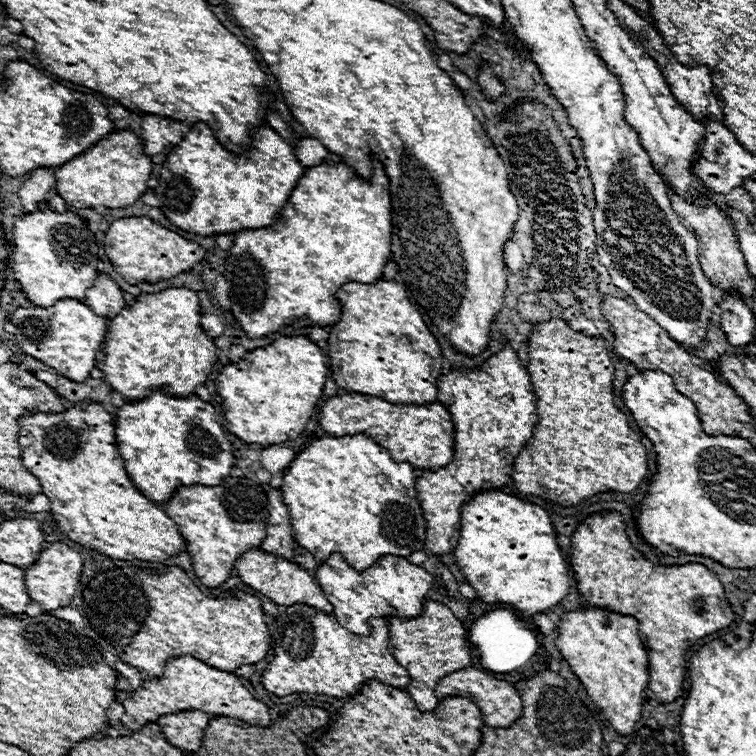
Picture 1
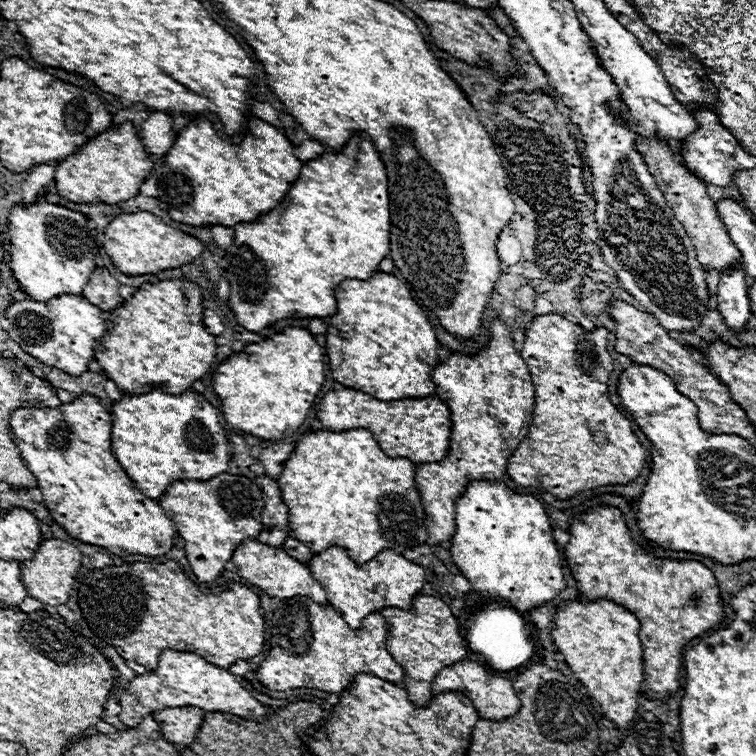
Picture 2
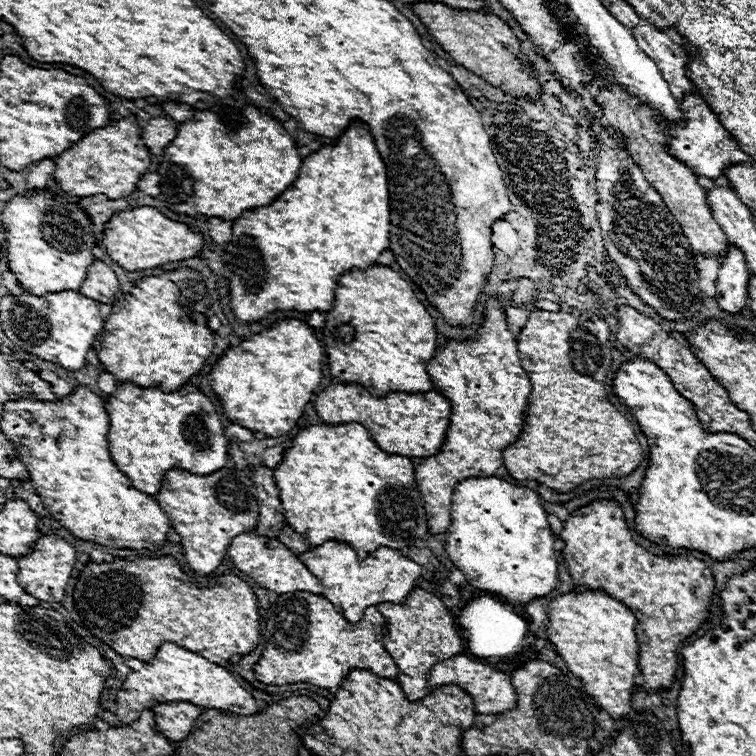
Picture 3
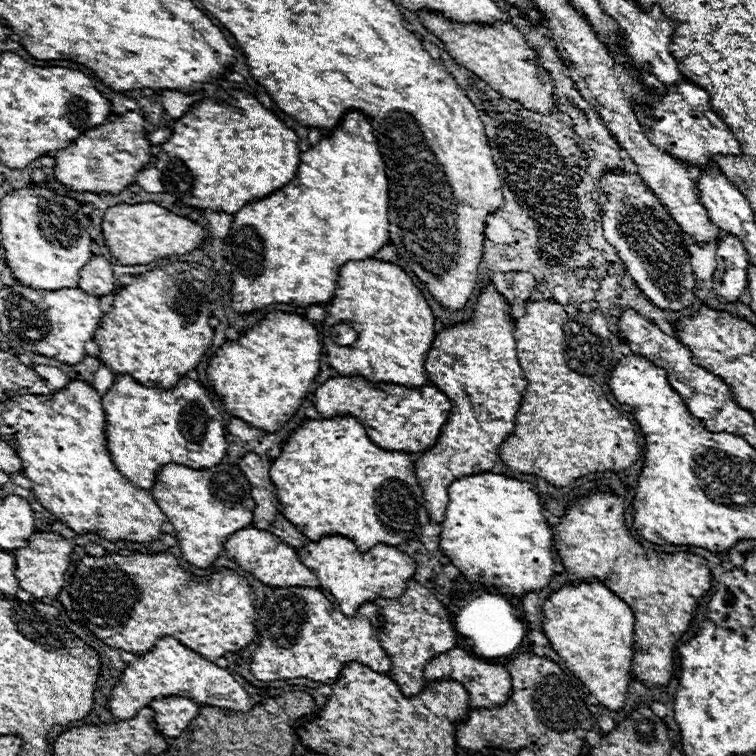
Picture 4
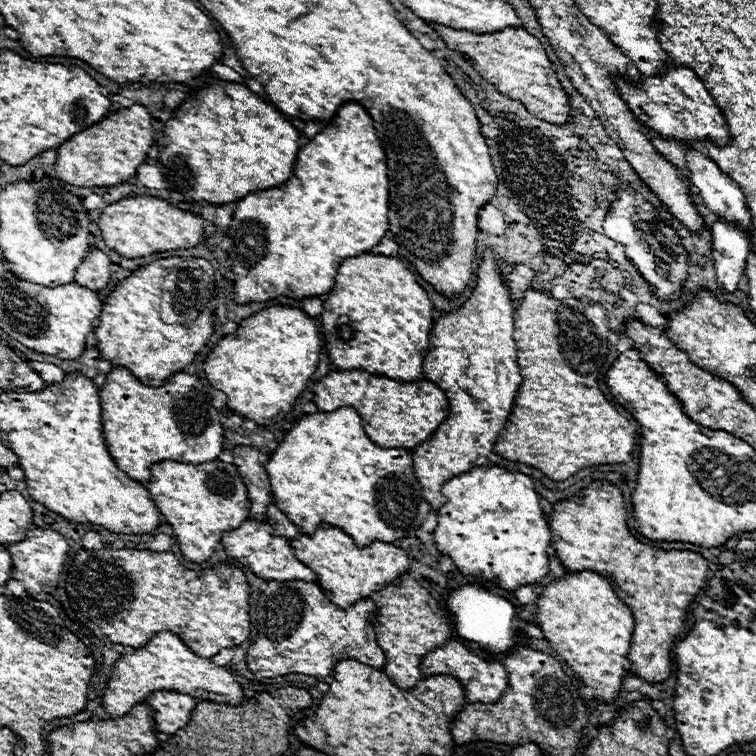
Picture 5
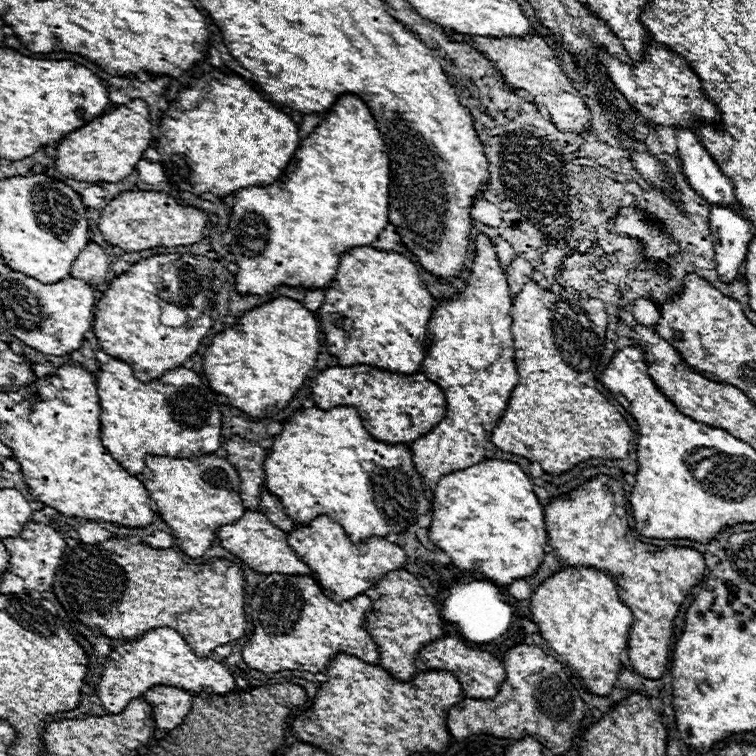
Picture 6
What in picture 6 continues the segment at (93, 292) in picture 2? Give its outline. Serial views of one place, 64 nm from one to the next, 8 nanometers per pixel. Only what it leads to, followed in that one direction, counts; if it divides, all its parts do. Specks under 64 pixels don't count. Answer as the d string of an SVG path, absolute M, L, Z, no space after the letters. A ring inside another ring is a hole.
M88 242L86 248L84 248L84 250L78 254L78 258L74 260L72 276L82 278L82 280L86 280L90 286L94 286L94 284L104 282L108 268L110 268L110 258L106 256L104 248L98 246L98 244L94 244L94 242Z

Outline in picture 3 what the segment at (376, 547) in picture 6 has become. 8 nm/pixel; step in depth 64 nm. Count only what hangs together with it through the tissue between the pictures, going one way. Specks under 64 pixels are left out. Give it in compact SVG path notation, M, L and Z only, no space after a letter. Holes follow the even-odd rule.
M328 540L322 546L310 548L300 554L300 562L306 562L308 570L324 584L322 594L348 622L358 622L368 606L376 606L380 602L404 602L422 574L420 564L402 556L398 550L384 546L360 560L350 544L342 544L338 540Z

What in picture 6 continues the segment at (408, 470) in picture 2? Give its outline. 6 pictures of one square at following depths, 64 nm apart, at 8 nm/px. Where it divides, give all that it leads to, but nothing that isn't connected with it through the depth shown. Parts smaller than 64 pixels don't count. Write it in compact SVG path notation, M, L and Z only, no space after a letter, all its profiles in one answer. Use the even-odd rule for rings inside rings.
M314 406L296 410L282 426L282 432L274 436L274 444L264 460L264 474L266 488L282 502L286 514L294 522L306 524L326 514L344 528L352 542L362 542L368 536L384 538L388 532L400 534L430 510L430 498L422 476L416 474L410 448L374 440L362 426L354 406L336 406L330 410Z

